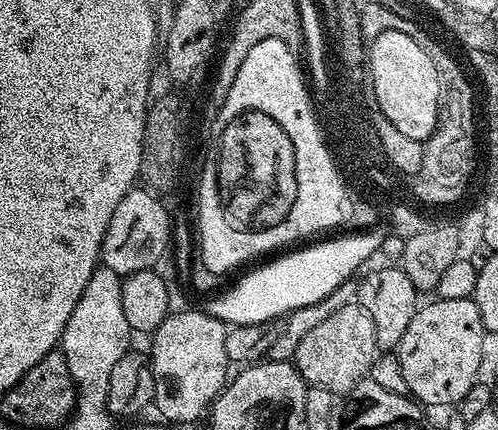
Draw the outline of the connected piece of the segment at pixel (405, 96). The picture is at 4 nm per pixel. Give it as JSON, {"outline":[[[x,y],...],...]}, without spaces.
{"outline":[[[399,30],[379,34],[368,45],[368,50],[367,75],[373,81],[375,98],[387,121],[407,134],[407,138],[428,140],[440,116],[440,82],[435,57],[427,54],[420,39],[408,37]]]}

